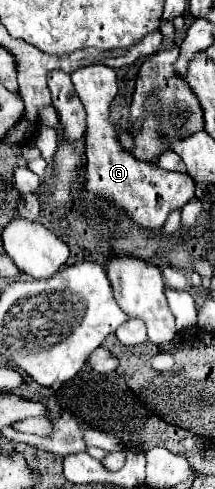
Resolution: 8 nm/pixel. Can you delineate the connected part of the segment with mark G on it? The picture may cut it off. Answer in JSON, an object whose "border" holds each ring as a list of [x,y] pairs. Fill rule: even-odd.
{"border":[[[88,65],[80,67],[72,73],[72,83],[76,93],[88,113],[88,133],[86,133],[86,189],[88,197],[110,199],[112,203],[126,209],[126,213],[142,227],[142,229],[160,229],[168,215],[184,207],[194,197],[194,179],[184,173],[164,171],[156,165],[144,163],[134,159],[126,149],[120,147],[116,141],[116,133],[112,123],[108,121],[108,107],[114,99],[118,85],[116,85],[116,71],[106,65]]]}

